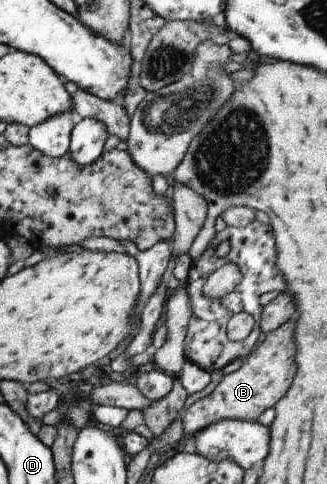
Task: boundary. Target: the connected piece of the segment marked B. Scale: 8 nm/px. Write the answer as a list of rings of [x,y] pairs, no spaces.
[[[285,290],[275,300],[266,304],[260,320],[260,329],[266,334],[265,340],[243,358],[241,368],[226,374],[208,396],[197,400],[185,410],[183,418],[184,439],[182,443],[185,439],[192,439],[196,432],[203,430],[206,426],[218,420],[241,419],[255,422],[261,414],[268,408],[274,407],[285,396],[291,386],[291,382],[293,382],[293,378],[295,378],[295,370],[297,370],[297,364],[295,364],[297,344],[295,344],[295,334],[293,334],[295,332],[295,322],[288,321],[293,316],[293,312],[295,312],[295,302],[293,302],[293,296],[291,296],[289,290]]]

